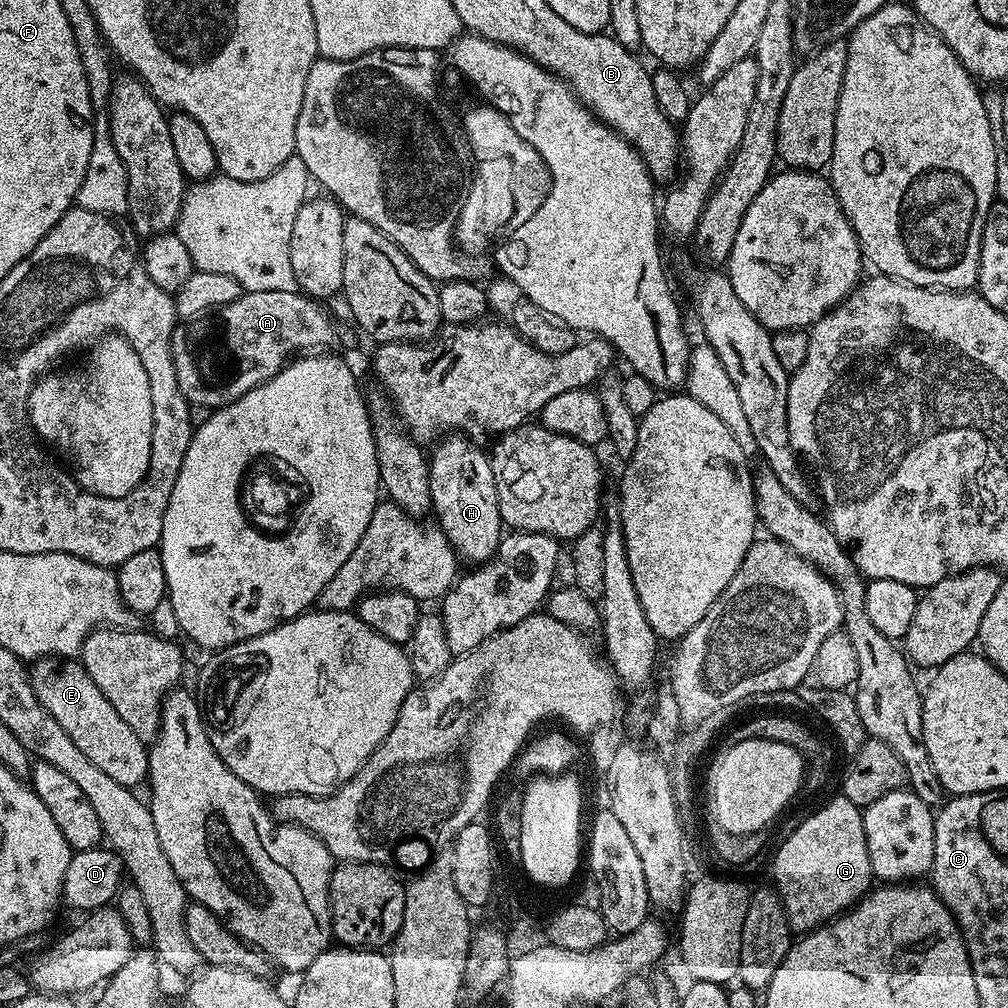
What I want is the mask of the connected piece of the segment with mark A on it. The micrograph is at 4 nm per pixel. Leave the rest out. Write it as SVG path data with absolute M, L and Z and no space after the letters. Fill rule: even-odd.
M245 291L234 302L219 309L220 320L209 319L207 322L196 322L190 327L178 326L172 332L172 357L174 358L174 374L178 374L178 388L188 399L189 405L197 409L215 410L224 408L234 402L242 394L254 390L262 382L274 378L285 364L297 354L308 354L313 350L324 350L328 343L334 340L334 324L328 321L328 316L303 292L297 291L263 291L261 293ZM192 351L201 356L195 364L192 361ZM224 364L232 368L229 376L224 376Z

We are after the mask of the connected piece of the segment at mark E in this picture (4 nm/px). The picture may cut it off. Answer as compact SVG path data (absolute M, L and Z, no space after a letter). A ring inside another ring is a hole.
M56 654L45 655L35 661L30 668L32 689L34 694L38 694L38 702L46 706L46 710L55 718L58 726L62 726L62 730L70 734L70 742L74 742L74 746L78 746L78 750L82 750L82 754L86 754L86 758L90 758L90 762L98 766L98 770L106 770L106 774L110 774L114 782L127 788L135 789L136 784L143 785L148 774L148 748L145 741L140 740L138 734L134 734L134 730L126 726L126 722L122 722L118 710L114 710L114 706L106 702L106 694L102 694L102 690L94 686L94 678L90 678L83 664L75 659L72 659L73 661L59 660L58 657L52 655Z

